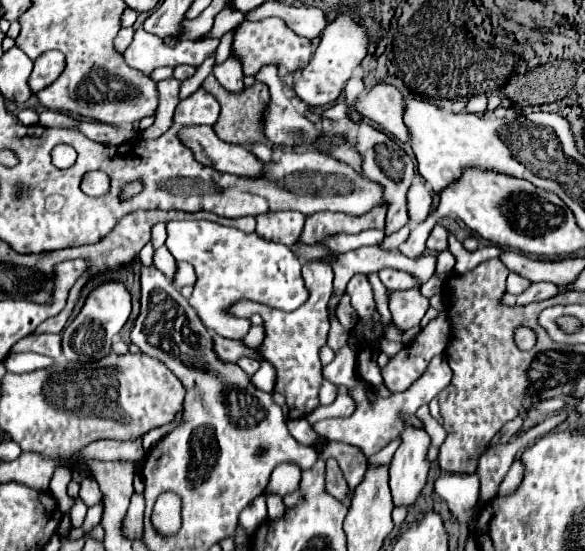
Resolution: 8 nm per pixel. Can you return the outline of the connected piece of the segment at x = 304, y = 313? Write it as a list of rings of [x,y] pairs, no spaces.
[[[305,263],[303,279],[309,289],[309,299],[303,307],[292,312],[243,301],[233,307],[237,317],[251,317],[259,313],[265,323],[265,341],[259,345],[259,355],[269,361],[277,371],[277,383],[273,389],[273,401],[283,409],[287,421],[301,419],[311,413],[319,405],[319,387],[321,387],[321,361],[319,349],[327,343],[329,333],[329,317],[327,317],[327,301],[331,297],[333,269],[325,263]]]

